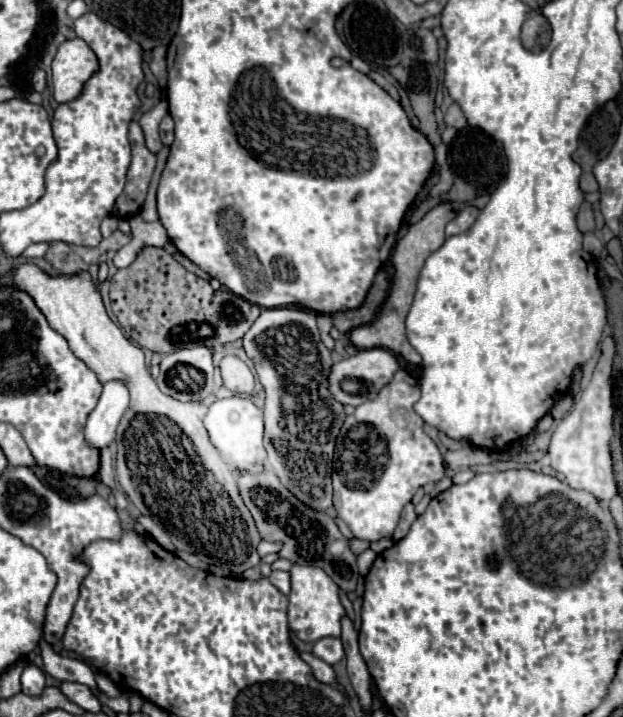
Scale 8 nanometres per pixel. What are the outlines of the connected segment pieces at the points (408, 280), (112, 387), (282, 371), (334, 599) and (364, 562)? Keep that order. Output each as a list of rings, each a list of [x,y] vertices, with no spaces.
[[[442,203],[442,205],[434,207],[430,213],[426,213],[426,217],[420,219],[416,225],[412,225],[408,229],[408,233],[400,239],[400,243],[396,245],[396,251],[392,255],[392,263],[394,263],[392,285],[390,285],[390,291],[388,291],[388,297],[386,297],[384,305],[378,311],[378,317],[372,323],[360,325],[360,327],[356,327],[348,333],[348,339],[356,349],[382,347],[382,349],[388,349],[388,351],[400,355],[410,365],[420,365],[422,357],[410,347],[410,343],[406,343],[404,319],[406,319],[406,311],[410,309],[410,303],[412,303],[412,297],[414,297],[414,287],[416,287],[418,275],[422,271],[422,263],[428,259],[428,255],[432,255],[436,249],[442,247],[442,243],[446,239],[444,227],[454,217],[456,217],[456,209],[450,203]]]
[[[106,383],[96,409],[90,413],[84,427],[86,445],[98,453],[110,447],[116,437],[116,427],[120,417],[128,407],[128,391],[122,383]]]
[[[282,307],[282,309],[262,309],[256,323],[244,335],[244,349],[248,357],[254,361],[260,383],[266,389],[266,405],[264,405],[264,423],[266,423],[266,451],[274,473],[280,483],[296,495],[304,505],[314,511],[330,511],[332,509],[332,455],[334,441],[338,431],[346,419],[344,407],[330,395],[328,391],[328,373],[332,367],[330,351],[322,345],[320,333],[316,327],[316,313],[298,309],[298,307]]]
[[[294,565],[290,569],[292,579],[292,591],[288,595],[288,625],[290,631],[300,641],[318,641],[322,637],[340,637],[340,619],[346,615],[340,597],[338,597],[338,585],[318,567],[304,567]]]
[[[370,548],[358,555],[358,569],[360,569],[360,575],[366,575],[366,573],[368,573],[368,569],[370,569],[370,565],[372,565],[374,559],[376,559],[376,553]]]

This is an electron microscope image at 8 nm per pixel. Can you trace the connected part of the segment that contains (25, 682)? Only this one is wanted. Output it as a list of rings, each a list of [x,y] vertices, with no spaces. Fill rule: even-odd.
[[[26,665],[22,673],[22,693],[26,695],[40,695],[46,687],[46,675],[36,665]]]

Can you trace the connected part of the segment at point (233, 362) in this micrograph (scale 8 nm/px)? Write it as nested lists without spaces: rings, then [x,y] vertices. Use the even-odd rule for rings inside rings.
[[[226,355],[220,361],[220,373],[224,385],[230,391],[248,391],[248,393],[254,391],[254,375],[240,357]]]

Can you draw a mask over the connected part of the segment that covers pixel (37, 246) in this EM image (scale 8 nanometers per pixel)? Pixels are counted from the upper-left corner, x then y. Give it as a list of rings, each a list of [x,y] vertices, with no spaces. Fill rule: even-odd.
[[[35,243],[30,245],[21,256],[25,258],[37,258],[42,257],[46,254],[49,249],[48,243]]]

